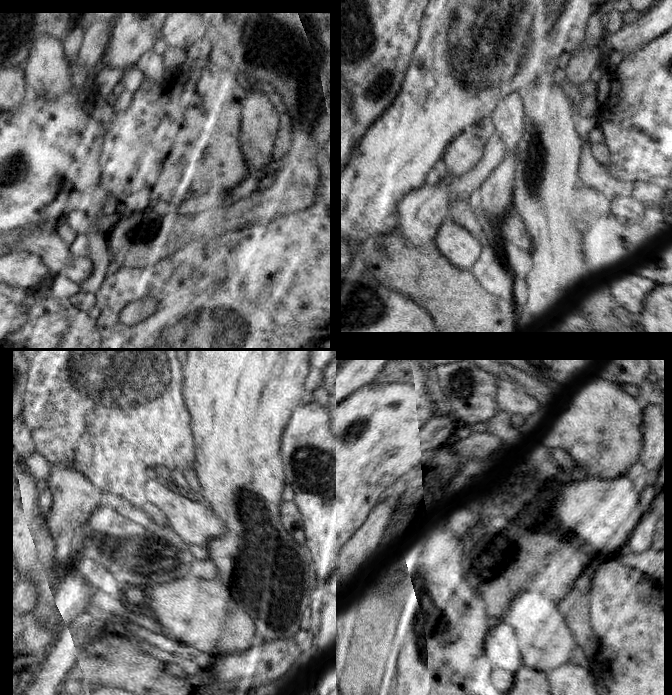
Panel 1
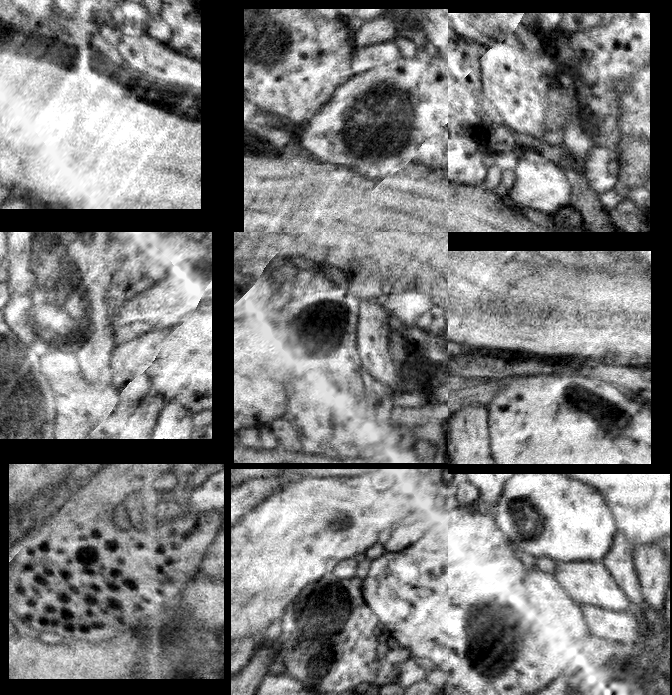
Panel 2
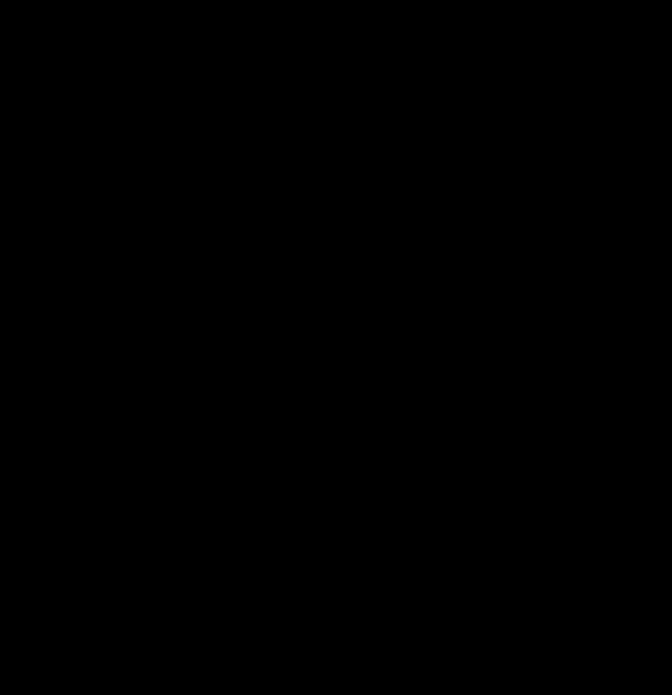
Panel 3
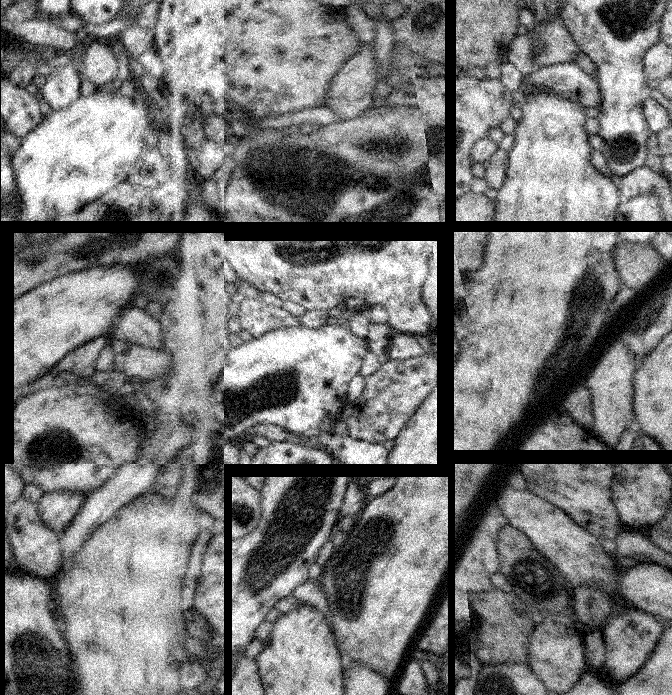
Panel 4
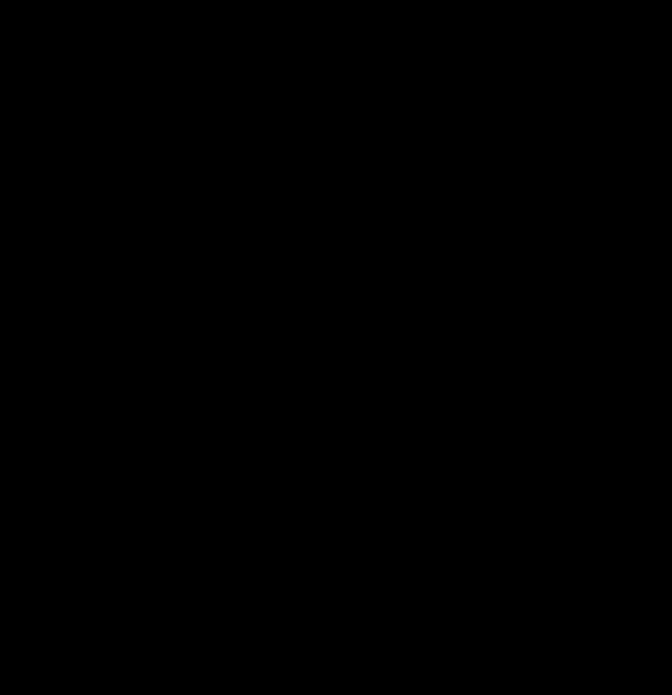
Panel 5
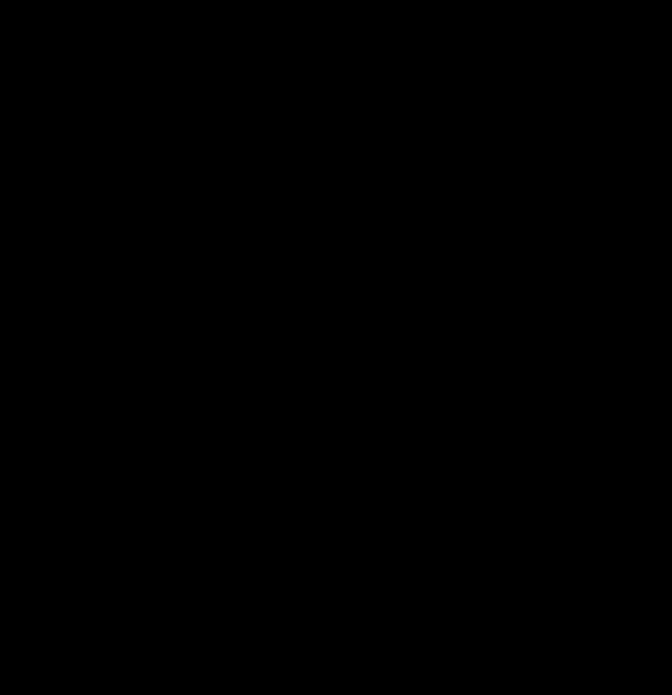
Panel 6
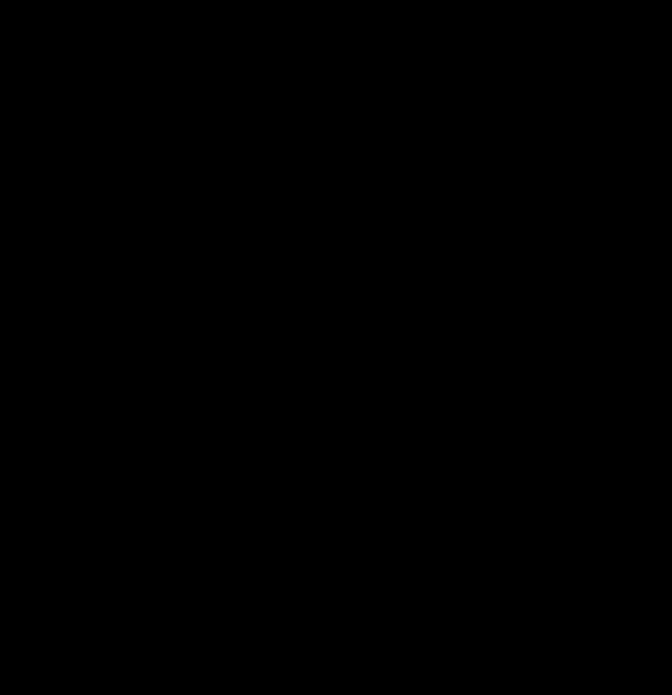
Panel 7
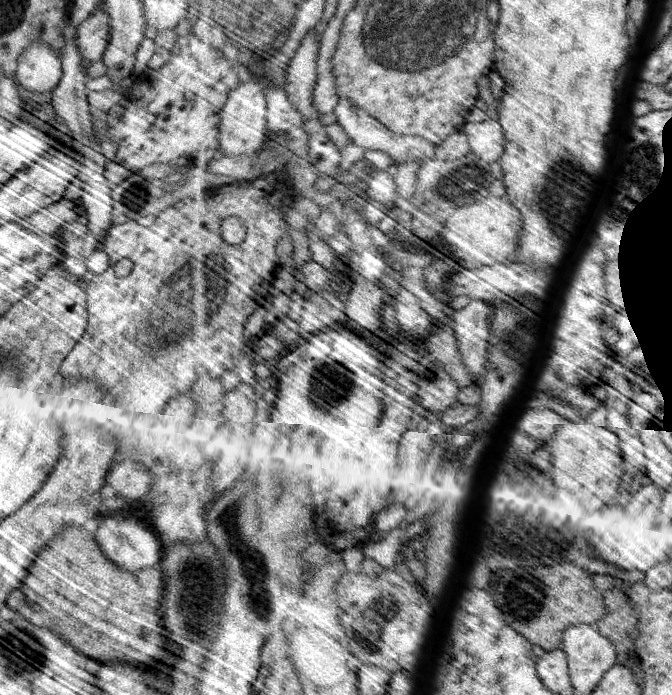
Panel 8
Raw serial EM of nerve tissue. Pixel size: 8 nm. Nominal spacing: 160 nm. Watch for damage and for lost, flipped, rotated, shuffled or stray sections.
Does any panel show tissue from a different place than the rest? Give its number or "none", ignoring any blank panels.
2

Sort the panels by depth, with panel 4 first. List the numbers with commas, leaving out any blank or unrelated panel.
4, 8, 1

